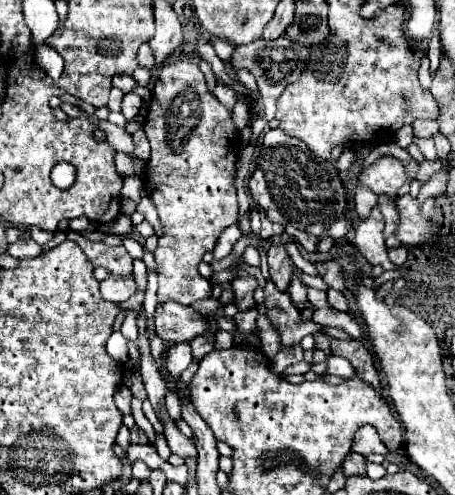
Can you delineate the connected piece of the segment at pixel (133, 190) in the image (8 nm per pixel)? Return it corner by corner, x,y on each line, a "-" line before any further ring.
130,175
124,177
124,187
122,187
122,197
140,201
140,187
142,187
142,179
138,175

